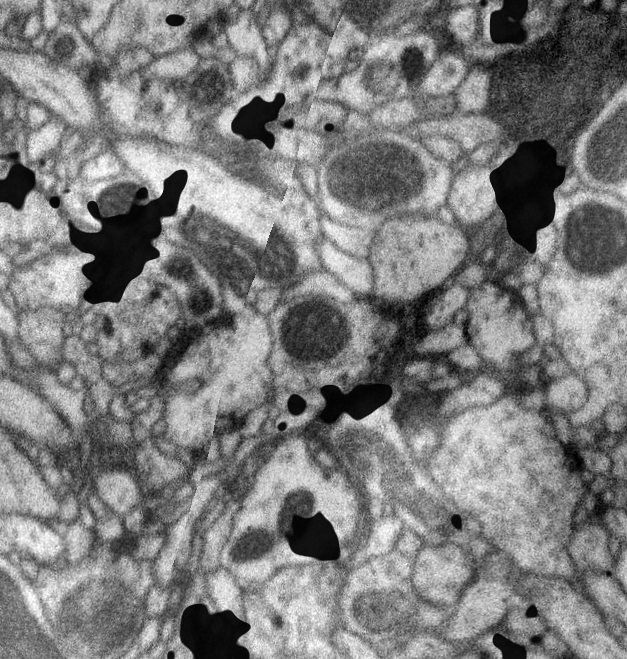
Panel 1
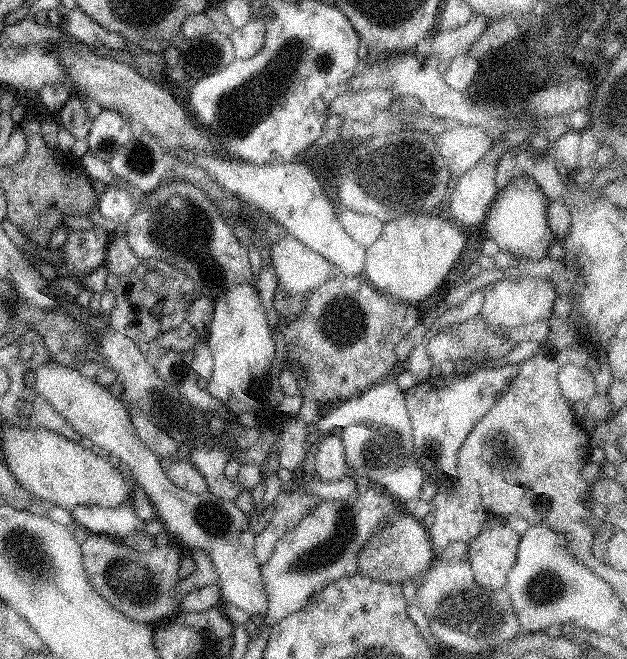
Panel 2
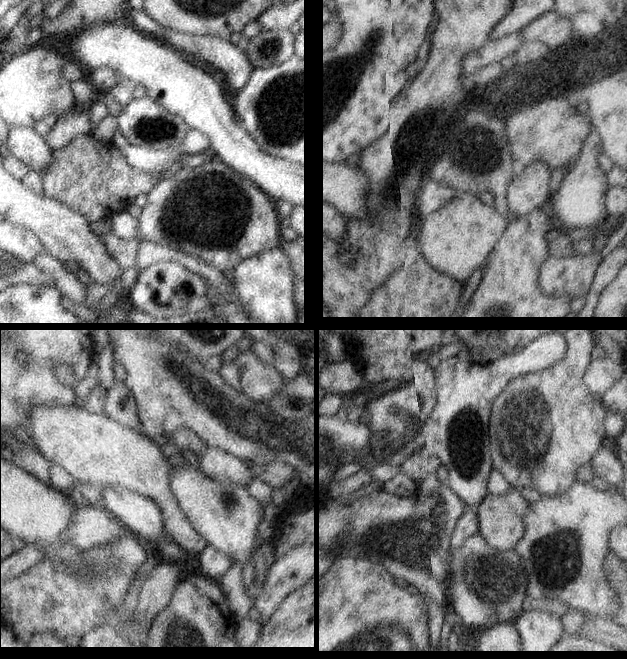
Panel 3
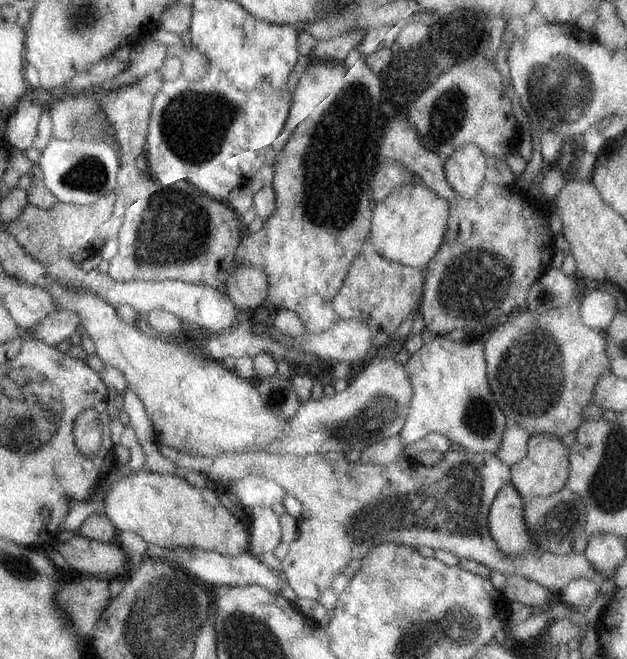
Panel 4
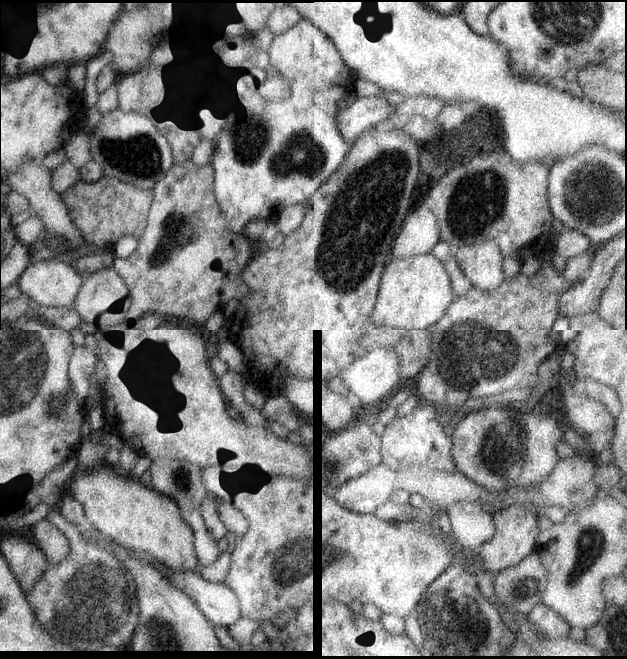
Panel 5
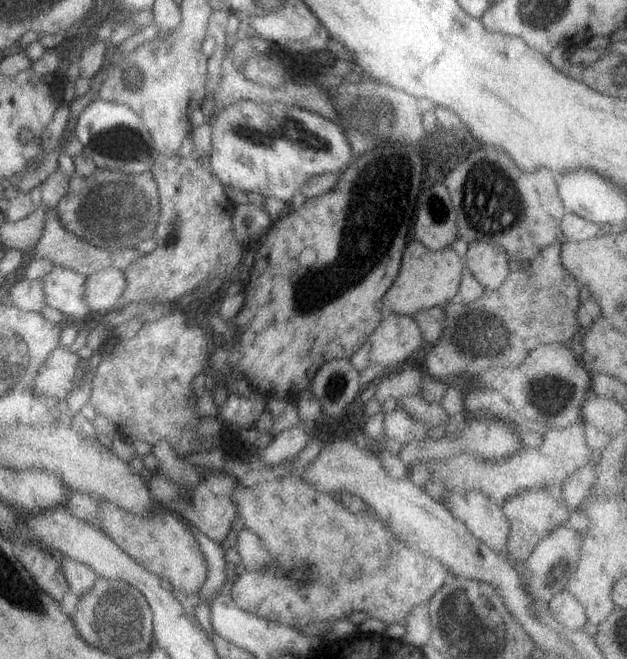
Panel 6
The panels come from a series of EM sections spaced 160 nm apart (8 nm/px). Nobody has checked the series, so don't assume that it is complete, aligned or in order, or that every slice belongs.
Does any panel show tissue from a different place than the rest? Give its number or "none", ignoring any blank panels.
none

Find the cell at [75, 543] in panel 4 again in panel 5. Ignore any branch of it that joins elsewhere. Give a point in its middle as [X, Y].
[47, 538]

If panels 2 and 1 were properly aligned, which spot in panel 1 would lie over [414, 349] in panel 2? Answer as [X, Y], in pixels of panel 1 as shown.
[401, 355]

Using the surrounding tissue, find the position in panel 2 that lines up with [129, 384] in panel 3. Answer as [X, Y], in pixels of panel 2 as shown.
[123, 421]

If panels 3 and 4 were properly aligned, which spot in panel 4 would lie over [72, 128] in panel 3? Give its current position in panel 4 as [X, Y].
[2, 196]

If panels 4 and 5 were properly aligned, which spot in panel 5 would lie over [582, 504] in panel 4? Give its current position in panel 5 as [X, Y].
[525, 596]

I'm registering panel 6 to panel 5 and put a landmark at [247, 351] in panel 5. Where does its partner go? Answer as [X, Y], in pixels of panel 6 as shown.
[253, 347]

